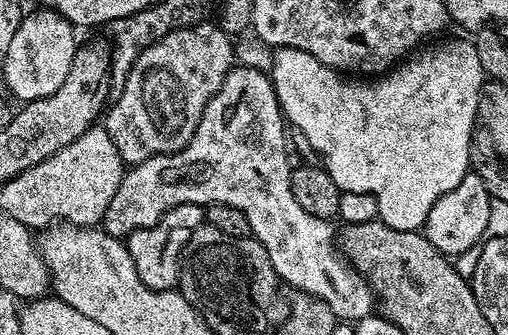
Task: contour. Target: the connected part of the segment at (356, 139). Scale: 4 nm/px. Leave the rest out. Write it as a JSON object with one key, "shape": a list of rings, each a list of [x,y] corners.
{"shape":[[[444,39],[430,42],[425,45],[430,45],[430,47],[425,47],[422,51],[414,50],[412,54],[400,60],[392,69],[376,77],[350,77],[348,74],[336,71],[333,67],[323,65],[323,61],[311,57],[311,53],[303,53],[303,49],[278,47],[271,55],[271,78],[277,100],[281,106],[281,114],[292,126],[298,127],[307,136],[307,141],[311,141],[325,171],[331,173],[331,181],[335,181],[335,185],[339,185],[341,192],[371,193],[375,197],[380,222],[386,223],[391,229],[421,231],[427,221],[427,213],[431,213],[431,205],[435,205],[435,201],[439,201],[439,197],[443,197],[443,193],[455,189],[455,185],[459,185],[459,181],[463,181],[463,177],[470,174],[471,171],[469,142],[473,136],[473,122],[477,116],[477,106],[481,100],[481,89],[487,82],[487,76],[479,61],[476,42],[469,40],[468,43],[465,39]]]}

